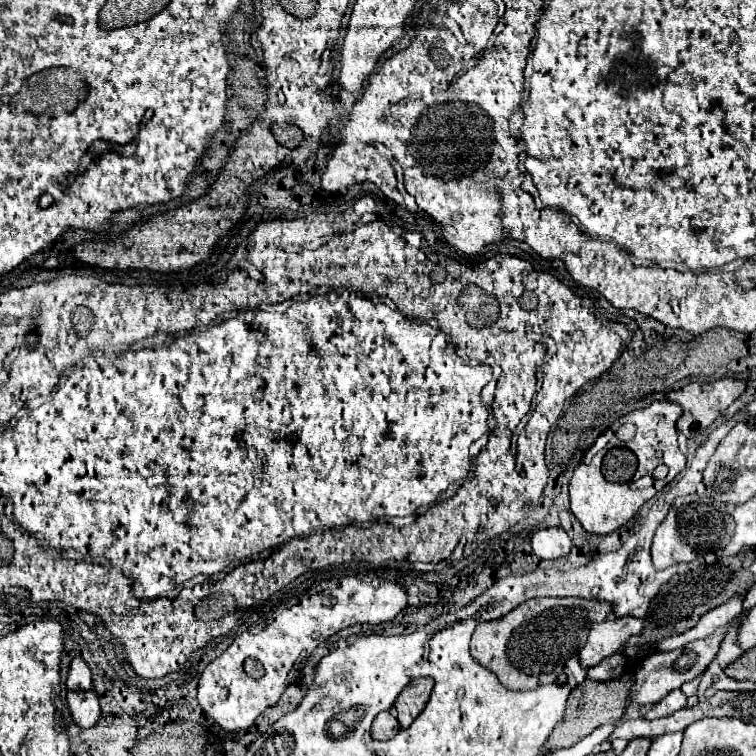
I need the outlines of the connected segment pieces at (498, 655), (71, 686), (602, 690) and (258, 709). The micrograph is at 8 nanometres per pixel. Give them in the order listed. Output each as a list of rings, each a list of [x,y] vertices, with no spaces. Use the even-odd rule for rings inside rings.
[[[530,598],[524,604],[516,606],[512,612],[498,620],[480,622],[472,634],[470,652],[486,668],[490,668],[498,680],[510,690],[532,690],[542,684],[556,682],[558,674],[564,670],[564,664],[578,656],[578,650],[588,638],[588,630],[594,622],[604,622],[612,612],[608,604],[582,600],[582,598]]]
[[[74,658],[70,662],[68,678],[66,678],[66,688],[68,690],[90,690],[92,688],[92,676],[90,668],[82,658]]]
[[[626,674],[622,678],[610,680],[610,682],[596,682],[596,680],[584,680],[582,684],[578,684],[566,702],[566,714],[564,720],[558,722],[558,726],[554,728],[554,732],[550,734],[550,738],[546,740],[546,746],[542,750],[546,752],[554,752],[560,748],[568,748],[574,746],[576,742],[580,742],[582,738],[586,738],[590,732],[594,732],[598,726],[602,724],[616,724],[626,708],[626,696],[630,692],[634,684],[634,674]]]
[[[358,574],[358,576],[344,576],[344,578],[338,578],[338,580],[324,580],[322,582],[322,588],[318,592],[310,592],[308,596],[300,596],[298,602],[286,610],[282,610],[272,624],[268,624],[263,630],[257,630],[257,625],[244,631],[244,634],[240,634],[224,652],[220,658],[212,660],[202,676],[200,676],[200,682],[198,682],[198,704],[202,708],[202,712],[216,720],[224,730],[228,732],[236,732],[236,730],[242,730],[242,728],[248,728],[254,724],[254,720],[270,706],[274,706],[278,702],[278,698],[282,696],[282,692],[286,690],[288,686],[288,672],[290,668],[294,666],[296,658],[306,650],[306,652],[312,652],[320,642],[324,642],[328,636],[336,634],[338,630],[344,630],[352,624],[382,624],[382,622],[390,622],[398,616],[398,612],[406,606],[406,592],[398,586],[398,584],[392,584],[392,582],[386,582],[386,580],[380,580],[378,576],[374,574]],[[248,656],[258,656],[258,660],[264,664],[264,670],[266,674],[260,678],[260,680],[254,680],[250,676],[246,676],[244,668],[242,668],[242,662],[248,658]]]

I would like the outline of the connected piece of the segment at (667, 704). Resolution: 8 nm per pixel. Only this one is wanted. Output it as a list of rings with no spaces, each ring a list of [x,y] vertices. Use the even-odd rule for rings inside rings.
[[[672,690],[662,702],[658,702],[658,704],[654,704],[648,712],[646,712],[646,716],[644,718],[662,718],[662,716],[670,716],[670,714],[674,714],[676,710],[680,710],[680,708],[684,708],[686,706],[686,694],[682,692],[682,690]]]

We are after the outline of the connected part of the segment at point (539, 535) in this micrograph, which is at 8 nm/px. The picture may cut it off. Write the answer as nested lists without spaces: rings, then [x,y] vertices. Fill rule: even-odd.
[[[544,528],[532,536],[532,550],[536,556],[554,560],[568,556],[570,552],[570,536],[564,528]]]

